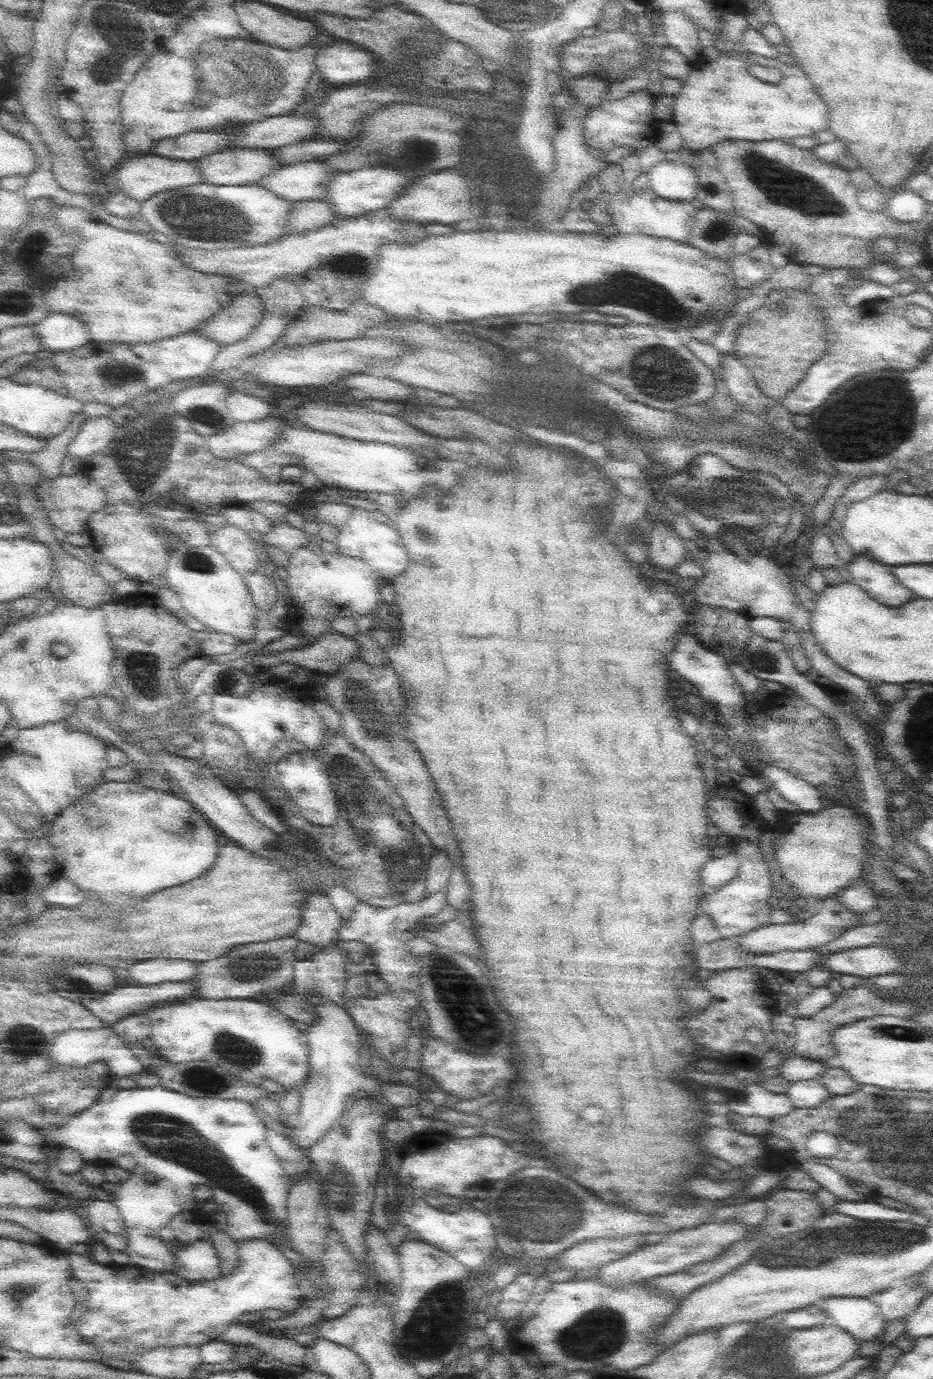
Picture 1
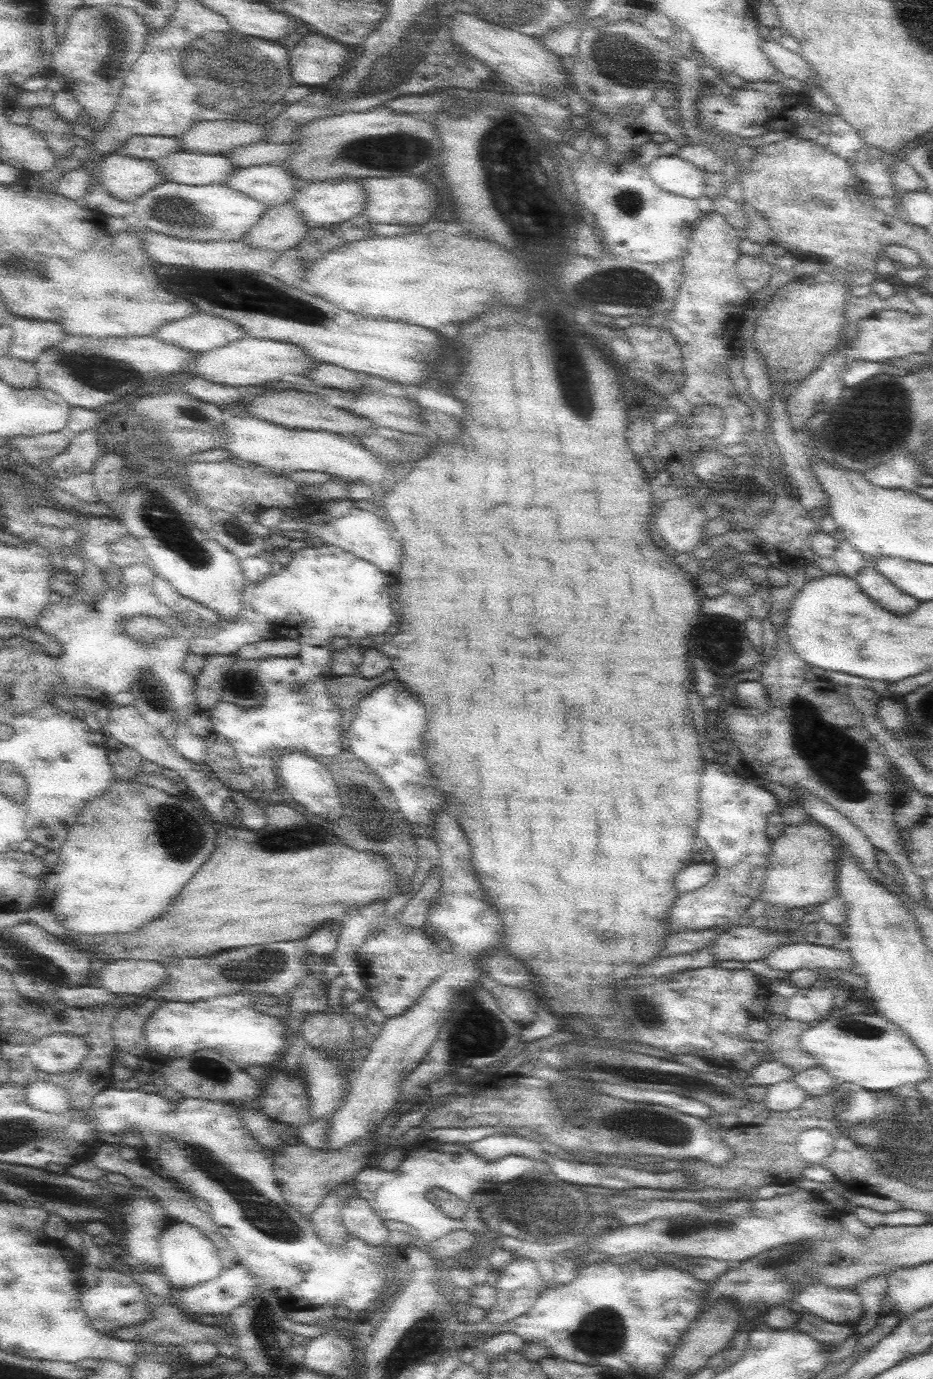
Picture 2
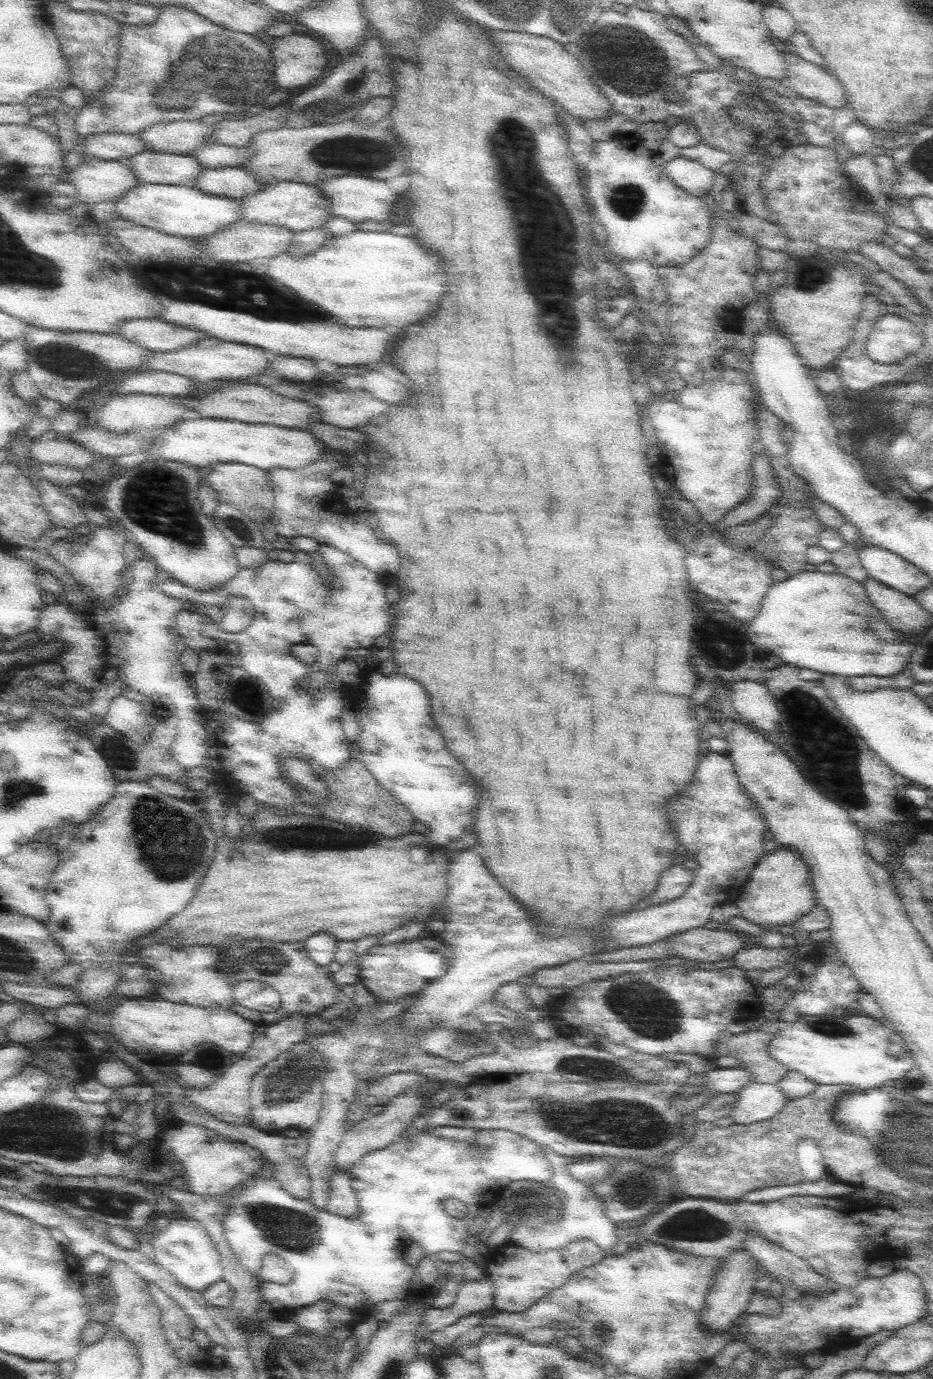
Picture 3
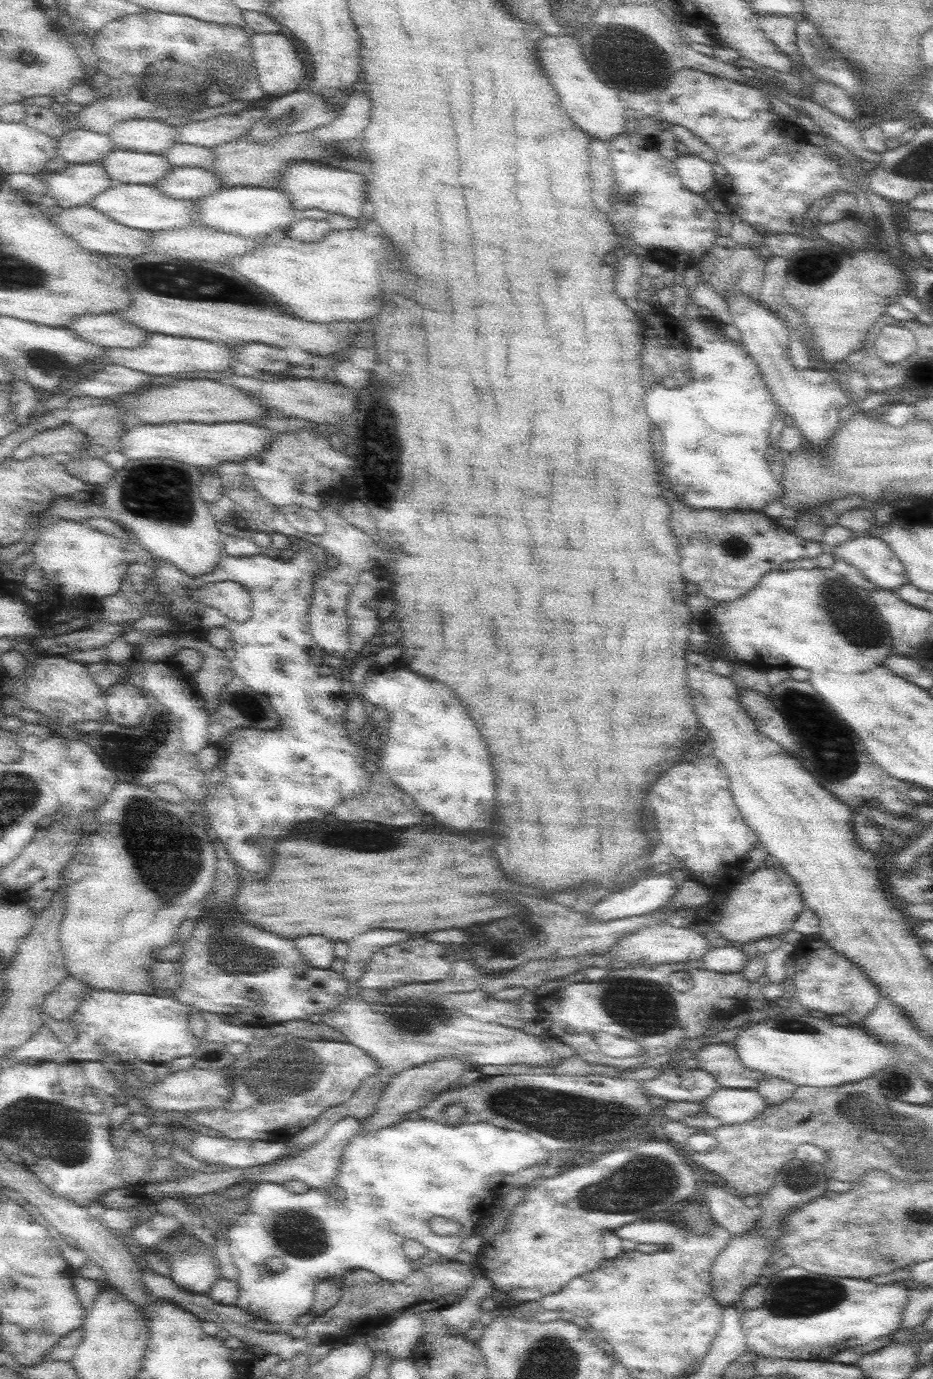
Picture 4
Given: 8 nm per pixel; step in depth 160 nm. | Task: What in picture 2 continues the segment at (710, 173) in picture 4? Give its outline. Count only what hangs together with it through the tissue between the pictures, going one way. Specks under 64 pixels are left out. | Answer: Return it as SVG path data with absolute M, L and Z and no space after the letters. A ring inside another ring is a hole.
M660 155L649 164L649 173L660 188L672 194L695 199L706 196L705 170L678 155Z

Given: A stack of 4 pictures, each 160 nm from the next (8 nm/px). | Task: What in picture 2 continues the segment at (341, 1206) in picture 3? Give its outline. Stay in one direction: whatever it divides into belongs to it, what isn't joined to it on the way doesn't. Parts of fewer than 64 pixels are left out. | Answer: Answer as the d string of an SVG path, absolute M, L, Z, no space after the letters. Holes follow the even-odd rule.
M355 1194L341 1206L347 1232L354 1235L354 1238L362 1239L370 1246L380 1247L382 1250L386 1240L390 1240L391 1232L370 1203L362 1195Z

